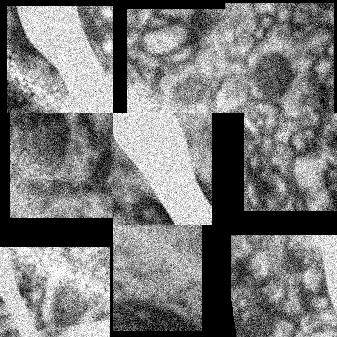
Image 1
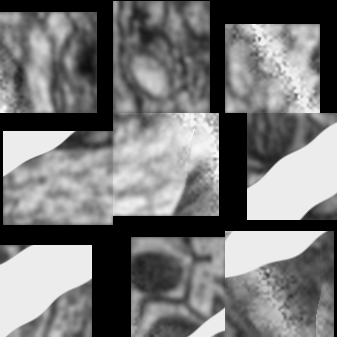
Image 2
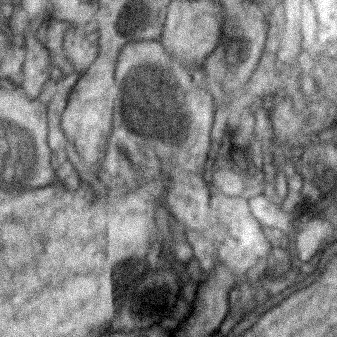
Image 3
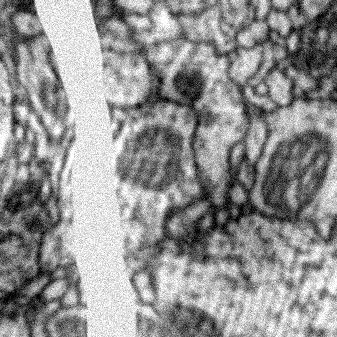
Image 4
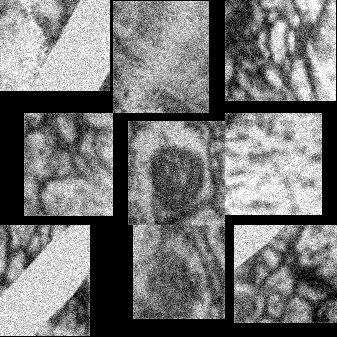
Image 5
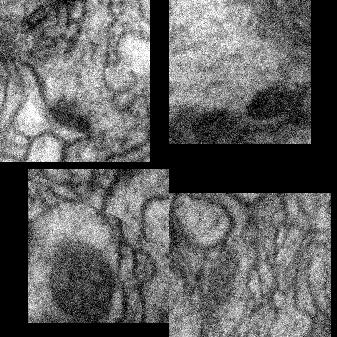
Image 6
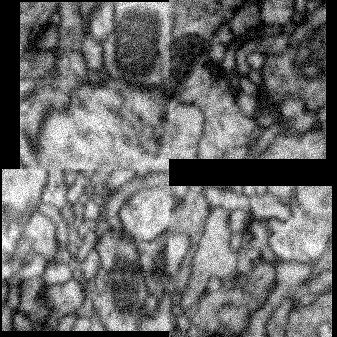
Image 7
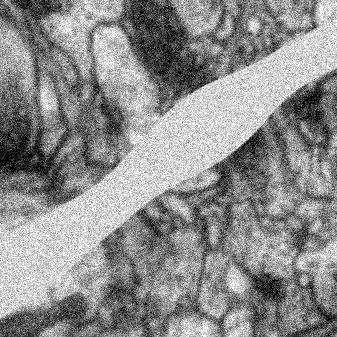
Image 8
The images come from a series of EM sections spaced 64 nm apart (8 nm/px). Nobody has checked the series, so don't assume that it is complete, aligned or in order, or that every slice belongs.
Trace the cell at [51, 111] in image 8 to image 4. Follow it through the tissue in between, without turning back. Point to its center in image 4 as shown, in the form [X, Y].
[255, 138]

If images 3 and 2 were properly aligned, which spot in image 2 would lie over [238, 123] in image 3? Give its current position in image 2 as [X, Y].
[147, 12]

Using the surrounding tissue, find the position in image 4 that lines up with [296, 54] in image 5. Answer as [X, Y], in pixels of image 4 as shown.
[255, 100]

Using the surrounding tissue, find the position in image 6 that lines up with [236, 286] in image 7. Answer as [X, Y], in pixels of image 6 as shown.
[64, 50]

